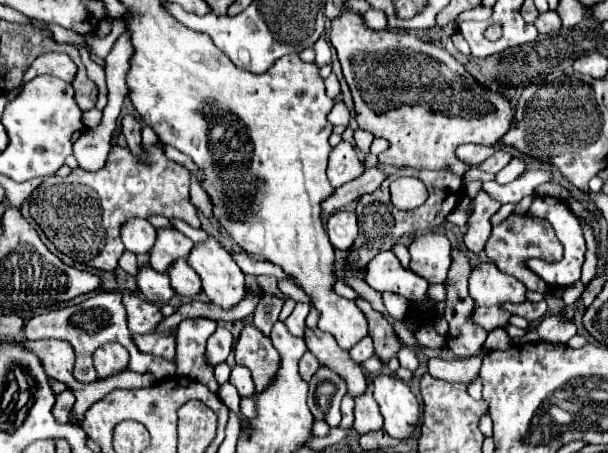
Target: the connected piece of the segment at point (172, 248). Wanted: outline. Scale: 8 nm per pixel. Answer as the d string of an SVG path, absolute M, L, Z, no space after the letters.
M158 229L156 245L150 251L150 265L154 271L166 273L176 259L190 255L192 247L194 243L178 229Z

